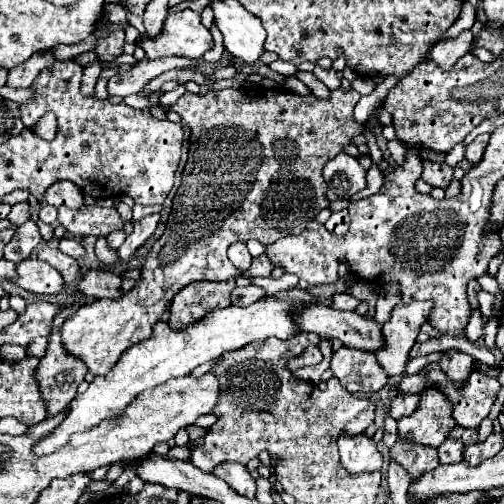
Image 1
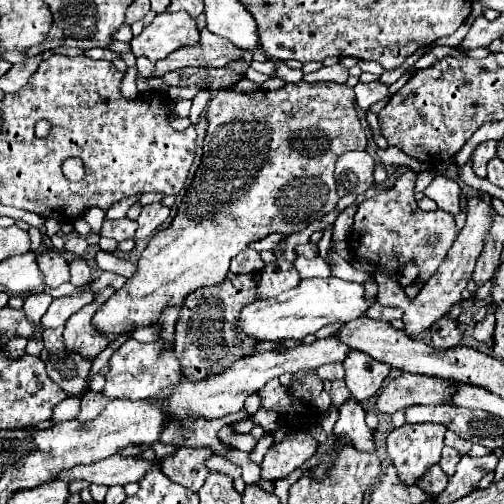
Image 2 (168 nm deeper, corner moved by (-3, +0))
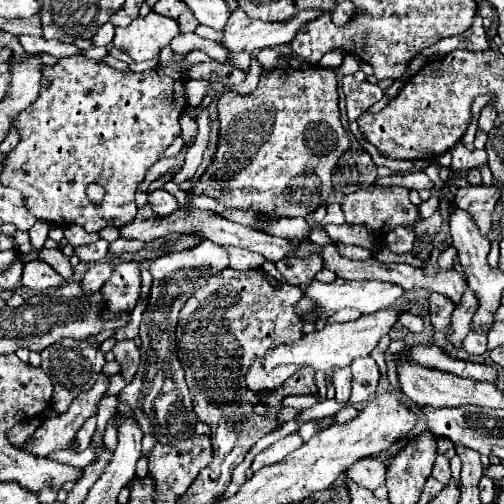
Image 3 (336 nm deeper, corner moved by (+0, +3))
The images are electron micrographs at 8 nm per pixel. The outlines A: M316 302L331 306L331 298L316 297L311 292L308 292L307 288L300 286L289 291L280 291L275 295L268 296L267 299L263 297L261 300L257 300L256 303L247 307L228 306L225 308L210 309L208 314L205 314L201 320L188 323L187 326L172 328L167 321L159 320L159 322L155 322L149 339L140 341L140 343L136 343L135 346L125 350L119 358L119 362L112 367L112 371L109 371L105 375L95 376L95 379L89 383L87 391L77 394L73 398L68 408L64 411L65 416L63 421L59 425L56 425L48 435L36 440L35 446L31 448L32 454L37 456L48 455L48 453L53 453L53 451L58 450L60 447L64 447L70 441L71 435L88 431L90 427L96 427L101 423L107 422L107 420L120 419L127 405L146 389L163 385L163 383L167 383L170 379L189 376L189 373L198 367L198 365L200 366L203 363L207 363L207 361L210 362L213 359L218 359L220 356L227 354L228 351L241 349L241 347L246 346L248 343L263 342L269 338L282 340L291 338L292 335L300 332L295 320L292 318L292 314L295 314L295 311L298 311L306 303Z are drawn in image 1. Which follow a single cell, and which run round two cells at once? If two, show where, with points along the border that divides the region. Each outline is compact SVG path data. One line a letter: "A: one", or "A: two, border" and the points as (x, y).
A: one

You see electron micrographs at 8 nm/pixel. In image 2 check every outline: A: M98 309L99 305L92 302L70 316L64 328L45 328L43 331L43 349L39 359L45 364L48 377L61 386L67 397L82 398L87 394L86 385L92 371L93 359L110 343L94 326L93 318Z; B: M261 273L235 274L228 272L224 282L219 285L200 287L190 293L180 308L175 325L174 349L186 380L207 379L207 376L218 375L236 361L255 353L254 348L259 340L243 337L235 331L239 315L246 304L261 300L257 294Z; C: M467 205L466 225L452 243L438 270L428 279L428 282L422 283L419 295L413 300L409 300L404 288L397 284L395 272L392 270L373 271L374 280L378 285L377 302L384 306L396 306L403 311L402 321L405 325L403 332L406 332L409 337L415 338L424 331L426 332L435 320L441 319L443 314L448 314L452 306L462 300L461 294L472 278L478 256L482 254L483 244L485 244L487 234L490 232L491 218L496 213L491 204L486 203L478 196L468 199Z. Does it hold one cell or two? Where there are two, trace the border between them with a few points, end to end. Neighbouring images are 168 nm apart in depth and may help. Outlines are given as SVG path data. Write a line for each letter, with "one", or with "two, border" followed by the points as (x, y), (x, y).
A: two, border (63, 328), (62, 341), (65, 346), (92, 360)
B: one
C: one

